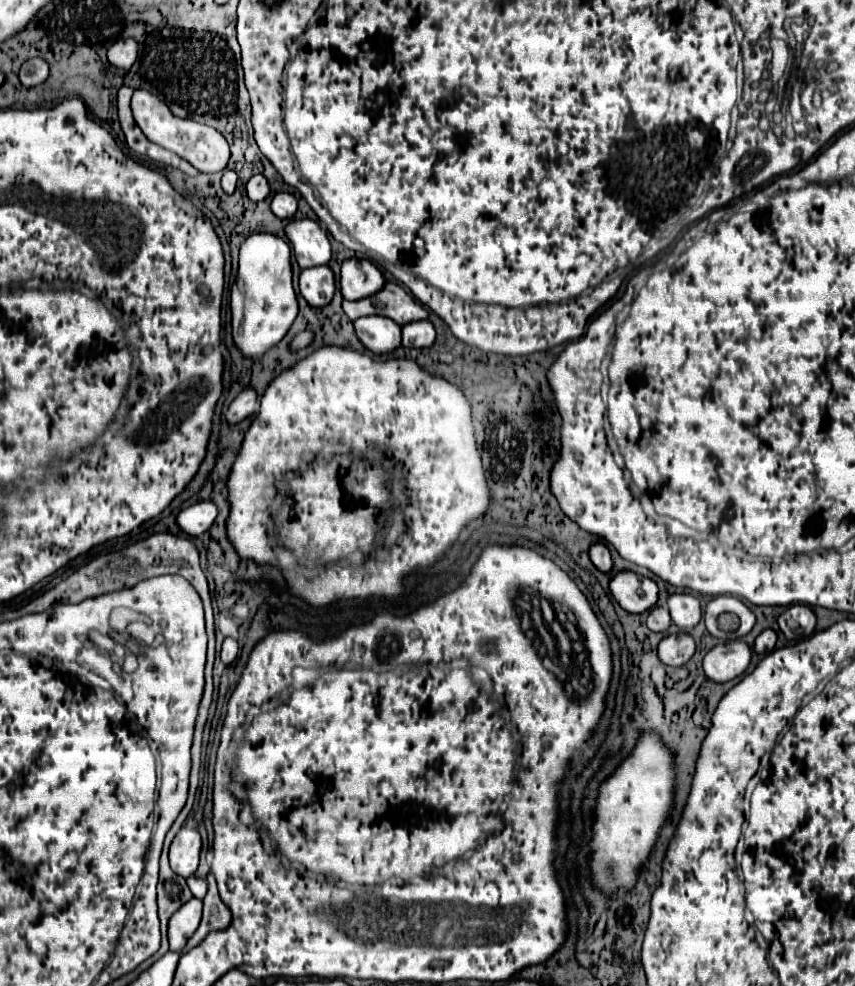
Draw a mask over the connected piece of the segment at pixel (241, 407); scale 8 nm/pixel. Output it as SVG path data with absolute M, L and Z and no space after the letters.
M245 388L229 406L229 414L227 414L227 420L231 424L237 424L241 420L245 420L247 416L255 414L259 408L259 396L255 392L255 388Z

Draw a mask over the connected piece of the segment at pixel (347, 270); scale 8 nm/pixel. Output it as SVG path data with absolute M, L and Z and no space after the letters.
M349 258L341 266L341 292L345 300L363 300L385 286L383 272L371 260Z

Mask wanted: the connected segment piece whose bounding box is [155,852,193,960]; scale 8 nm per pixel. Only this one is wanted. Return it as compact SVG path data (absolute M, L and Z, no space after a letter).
M161 854L161 870L159 870L159 884L157 884L157 902L159 902L159 920L161 920L161 948L155 954L159 960L167 950L167 922L173 912L177 912L189 898L191 890L185 884L185 878L177 876L167 862L167 854Z

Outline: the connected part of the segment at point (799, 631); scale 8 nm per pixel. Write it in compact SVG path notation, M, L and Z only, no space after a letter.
M791 606L779 616L779 628L787 640L805 640L815 630L815 614L807 606Z

